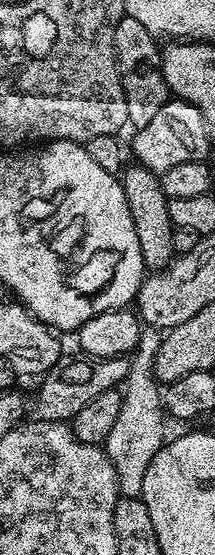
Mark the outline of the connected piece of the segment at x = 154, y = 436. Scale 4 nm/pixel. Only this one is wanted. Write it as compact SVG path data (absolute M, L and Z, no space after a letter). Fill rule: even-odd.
M144 327L140 331L139 346L130 357L131 369L125 381L121 414L117 417L117 422L113 422L113 430L109 430L105 445L107 457L109 462L113 462L119 491L123 496L142 497L145 470L149 470L149 462L153 462L157 450L161 450L165 443L163 393L159 381L155 378L155 359L163 337L164 333L158 328Z

